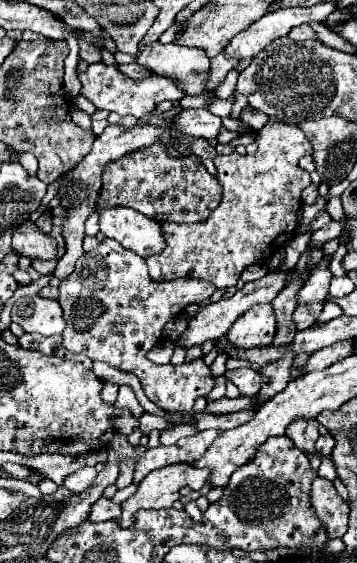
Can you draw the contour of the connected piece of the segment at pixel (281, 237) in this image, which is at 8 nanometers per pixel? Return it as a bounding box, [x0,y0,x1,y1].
[145,122,311,288]

